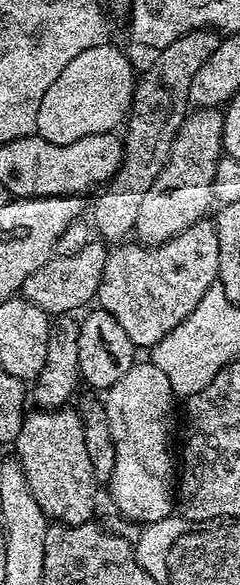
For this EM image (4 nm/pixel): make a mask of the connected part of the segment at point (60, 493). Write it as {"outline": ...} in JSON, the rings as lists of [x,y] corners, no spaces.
{"outline":[[[69,406],[57,411],[31,410],[22,421],[16,450],[24,486],[47,520],[75,527],[95,518],[94,498],[98,495],[100,481],[94,476],[92,461],[84,445],[84,425],[77,410]]]}

